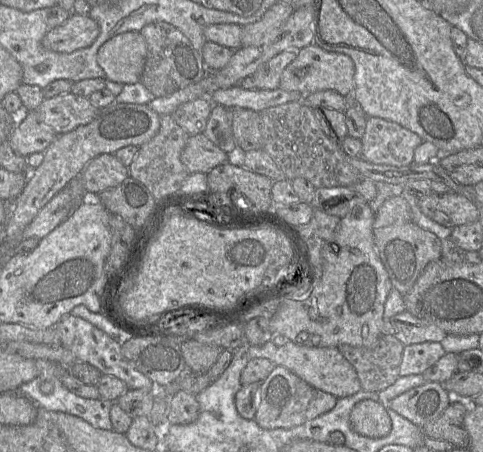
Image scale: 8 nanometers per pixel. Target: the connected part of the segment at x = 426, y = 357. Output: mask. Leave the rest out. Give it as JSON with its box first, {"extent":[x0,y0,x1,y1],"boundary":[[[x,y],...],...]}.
{"extent":[399,342,446,376],"boundary":[[[438,342],[404,346],[399,366],[399,376],[421,375],[445,354],[446,352]]]}

